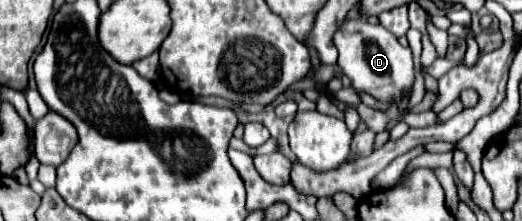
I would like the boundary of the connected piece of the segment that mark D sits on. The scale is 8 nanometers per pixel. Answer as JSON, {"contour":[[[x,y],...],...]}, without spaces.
{"contour":[[[356,17],[344,21],[342,27],[334,35],[334,43],[338,47],[338,65],[342,73],[352,81],[352,87],[358,91],[366,91],[380,103],[394,103],[412,93],[416,71],[410,47],[402,47],[398,39],[388,33],[382,25],[370,25],[366,17]]]}

